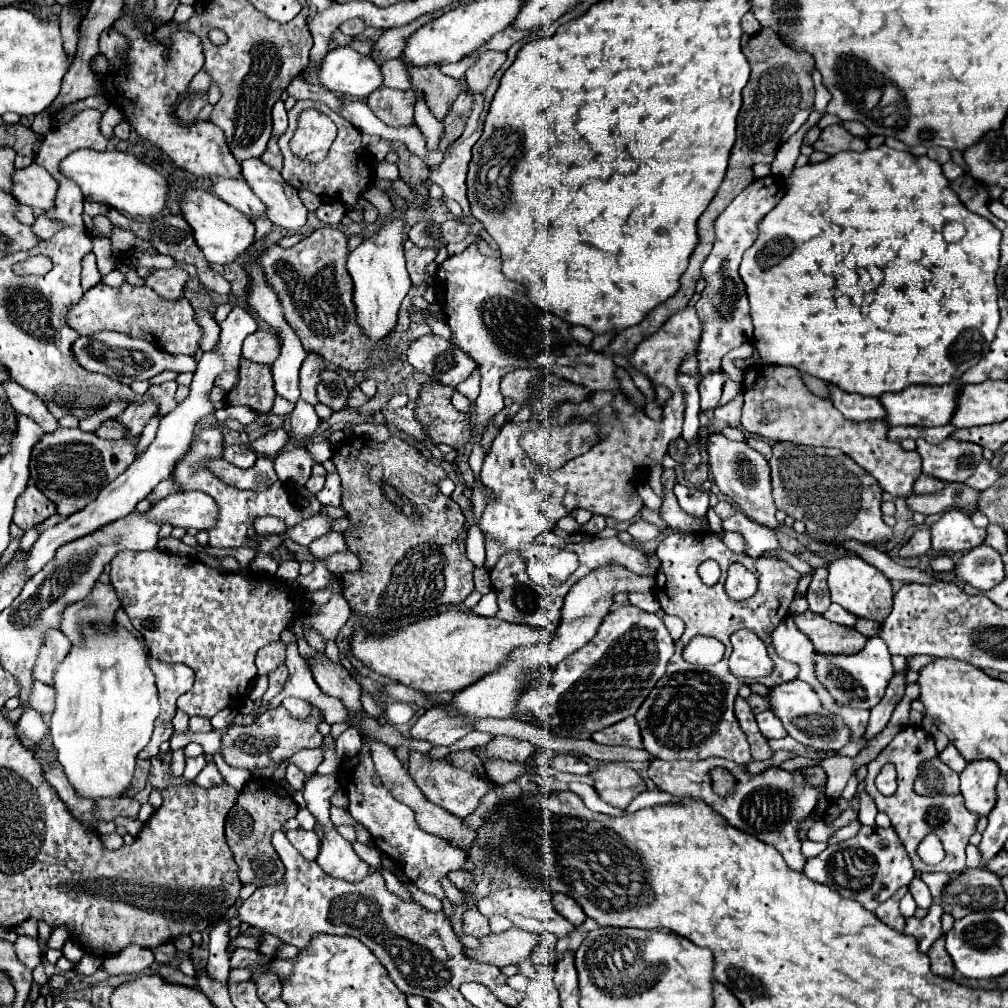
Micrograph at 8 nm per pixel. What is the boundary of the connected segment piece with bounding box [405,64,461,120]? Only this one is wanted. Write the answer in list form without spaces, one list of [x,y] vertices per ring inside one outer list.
[[[405,64],[411,84],[425,94],[425,102],[437,120],[443,120],[447,108],[453,104],[455,96],[461,92],[461,86],[455,78],[449,78],[439,72],[437,66],[413,66]]]

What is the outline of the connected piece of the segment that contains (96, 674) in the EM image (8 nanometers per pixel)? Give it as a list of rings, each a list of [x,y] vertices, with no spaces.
[[[97,622],[83,624],[81,632],[81,644],[71,646],[69,654],[53,674],[51,686],[55,690],[55,710],[49,720],[49,730],[57,750],[57,760],[77,796],[91,800],[117,798],[131,786],[135,758],[147,746],[153,734],[153,722],[159,716],[155,676],[149,668],[147,646],[117,622],[113,622],[113,628]]]

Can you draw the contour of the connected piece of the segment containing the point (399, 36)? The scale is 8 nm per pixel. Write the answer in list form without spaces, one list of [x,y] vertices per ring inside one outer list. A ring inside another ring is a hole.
[[[424,14],[419,18],[415,19],[411,24],[407,26],[401,26],[401,28],[389,28],[381,34],[381,38],[375,42],[375,52],[379,52],[379,56],[373,56],[379,64],[383,62],[383,56],[389,58],[399,58],[403,48],[405,48],[405,40],[417,30],[421,28],[423,24],[428,23],[432,20],[432,14]]]

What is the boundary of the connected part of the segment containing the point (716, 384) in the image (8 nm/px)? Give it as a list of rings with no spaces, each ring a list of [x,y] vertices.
[[[723,368],[711,372],[709,376],[705,376],[699,384],[699,394],[701,394],[701,410],[711,410],[719,404],[721,392],[723,392]]]

